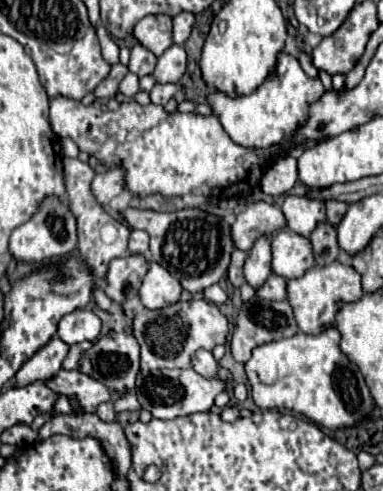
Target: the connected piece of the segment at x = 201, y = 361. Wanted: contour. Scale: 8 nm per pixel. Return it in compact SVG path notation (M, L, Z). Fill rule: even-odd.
M197 351L197 355L193 355L193 369L203 377L215 377L221 367L217 365L211 351Z

